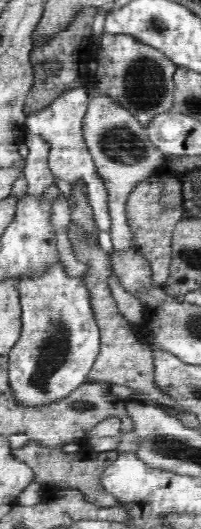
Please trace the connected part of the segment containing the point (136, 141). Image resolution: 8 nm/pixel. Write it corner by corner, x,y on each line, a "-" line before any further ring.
123,111
123,113
85,113
82,122
85,143
94,160
98,174
106,183
107,189
109,189
110,194
108,199
110,218
112,219
109,233
114,250
120,252
121,250
131,249
133,248
133,232
132,228
127,225
126,218
126,203
128,196
131,194
131,191
137,187
136,185
139,182
145,181
145,179
157,172
157,169
165,161
166,155
152,143
148,136
148,130
135,119
135,116
130,111

